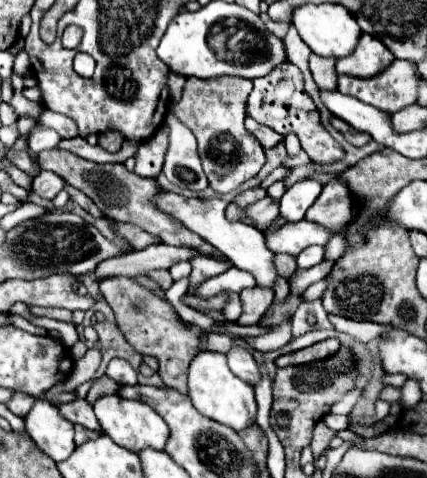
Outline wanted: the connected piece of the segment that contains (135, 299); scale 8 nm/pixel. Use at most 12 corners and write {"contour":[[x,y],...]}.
{"contour":[[132,278],[98,280],[124,338],[186,394],[198,328]]}

